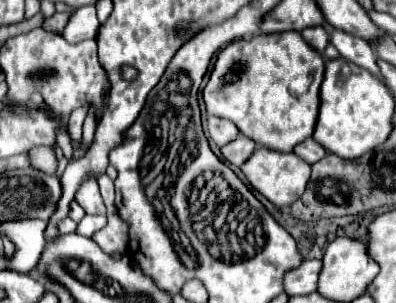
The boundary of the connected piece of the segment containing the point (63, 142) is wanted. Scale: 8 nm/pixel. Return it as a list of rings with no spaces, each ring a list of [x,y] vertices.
[[[59,130],[57,133],[57,146],[59,146],[65,157],[71,160],[73,157],[73,148],[68,133],[64,130]]]

